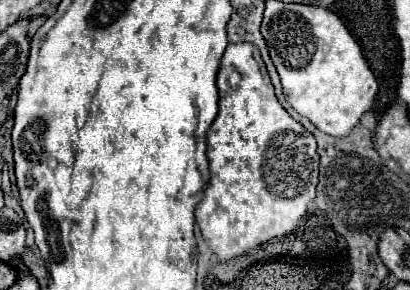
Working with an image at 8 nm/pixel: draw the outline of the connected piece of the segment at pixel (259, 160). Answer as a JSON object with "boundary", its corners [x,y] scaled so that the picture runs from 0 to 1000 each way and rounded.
{"boundary":[[[583,145],[554,159],[529,255],[529,303],[534,393],[505,448],[505,545],[515,621],[500,655],[500,683],[476,724],[476,759],[505,848],[534,883],[534,897],[568,897],[607,855],[622,855],[661,821],[700,814],[724,786],[729,759],[749,738],[749,710],[768,683],[778,538],[768,469],[749,455],[724,414],[715,414],[671,338],[646,221],[637,214],[617,152]]]}

